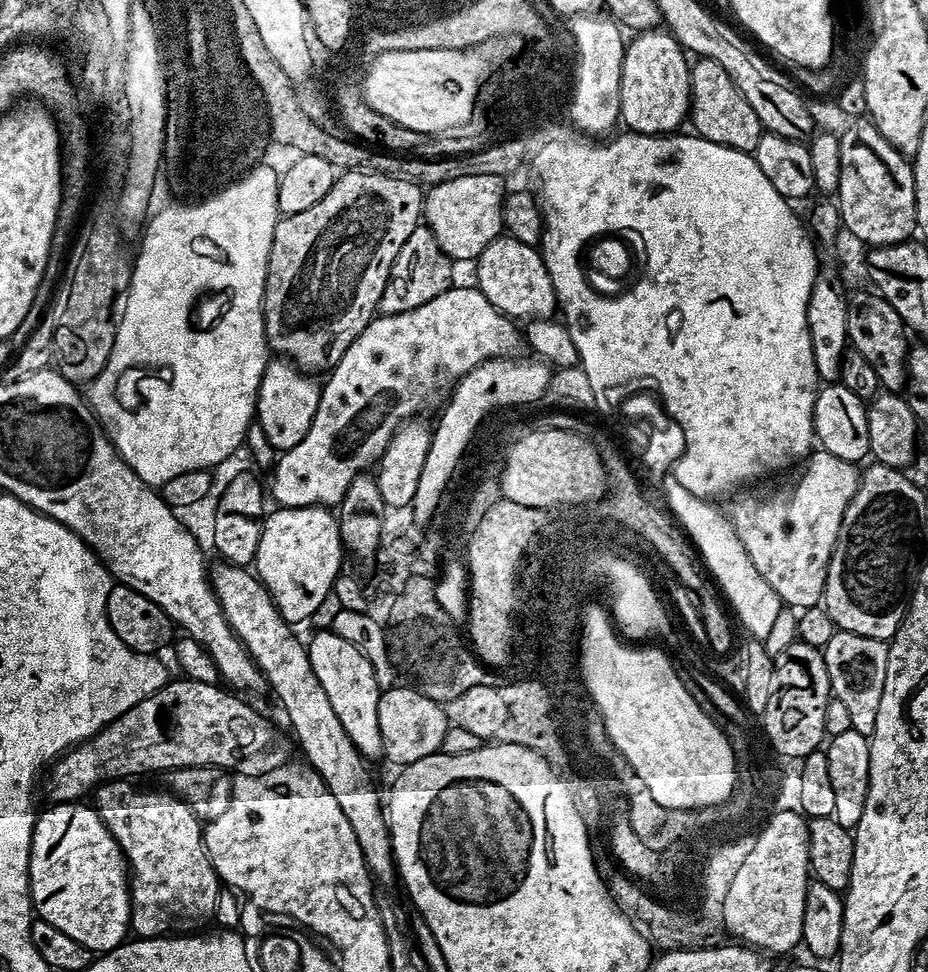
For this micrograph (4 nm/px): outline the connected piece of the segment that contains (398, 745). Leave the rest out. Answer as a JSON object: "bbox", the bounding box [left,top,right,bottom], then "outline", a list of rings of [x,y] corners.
{"bbox":[378,686,450,766],"outline":[[[393,686],[387,690],[381,691],[380,701],[378,702],[378,726],[382,734],[384,743],[384,756],[392,759],[396,766],[413,764],[427,756],[433,756],[436,752],[441,751],[443,738],[450,727],[448,723],[448,713],[437,701],[428,696],[423,696],[411,686]]]}

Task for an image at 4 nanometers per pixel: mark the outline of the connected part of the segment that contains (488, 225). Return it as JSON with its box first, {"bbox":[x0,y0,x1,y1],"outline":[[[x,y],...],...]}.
{"bbox":[422,174,505,261],"outline":[[[466,174],[427,189],[422,220],[449,260],[475,261],[482,250],[486,250],[486,246],[490,246],[490,242],[494,242],[504,232],[504,184],[505,181],[494,174]]]}

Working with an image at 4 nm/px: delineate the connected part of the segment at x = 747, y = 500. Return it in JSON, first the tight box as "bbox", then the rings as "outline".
{"bbox":[730,450,862,610],"outline":[[[823,450],[813,451],[807,464],[804,477],[793,486],[788,500],[740,494],[731,501],[732,512],[730,508],[731,522],[742,546],[746,546],[746,554],[750,554],[750,562],[780,595],[781,605],[793,610],[815,608],[823,601],[830,558],[862,475],[853,461],[834,458]]]}

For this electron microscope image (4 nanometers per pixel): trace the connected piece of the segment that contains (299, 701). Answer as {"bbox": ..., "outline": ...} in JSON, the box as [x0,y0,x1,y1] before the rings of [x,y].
{"bbox":[210,562,398,885],"outline":[[[227,562],[218,564],[217,568],[215,565],[211,569],[210,579],[224,617],[236,631],[238,639],[243,641],[244,648],[251,653],[252,660],[259,665],[267,685],[272,686],[273,694],[280,699],[288,715],[288,724],[304,751],[303,759],[323,778],[330,794],[334,794],[338,801],[342,814],[346,814],[346,822],[350,822],[354,838],[358,838],[358,846],[362,846],[362,858],[373,881],[377,885],[397,883],[398,869],[392,853],[388,818],[382,807],[382,792],[376,789],[368,773],[369,761],[361,756],[354,742],[350,742],[350,734],[342,730],[342,722],[338,722],[334,706],[330,706],[330,698],[326,698],[326,690],[322,690],[322,682],[318,682],[318,674],[314,674],[310,666],[307,647],[302,640],[300,644],[291,626],[280,617],[275,604],[277,601],[265,588],[263,580],[253,573],[252,577],[247,567]]]}

